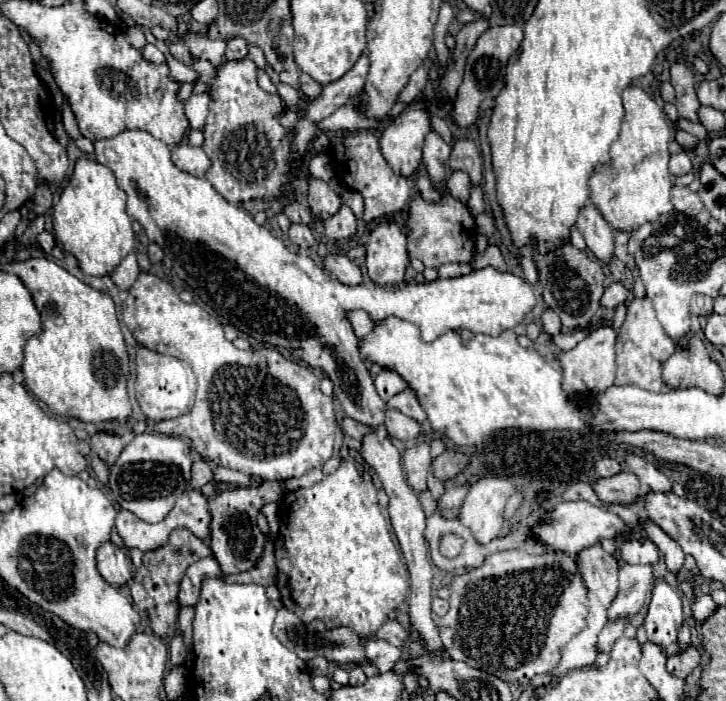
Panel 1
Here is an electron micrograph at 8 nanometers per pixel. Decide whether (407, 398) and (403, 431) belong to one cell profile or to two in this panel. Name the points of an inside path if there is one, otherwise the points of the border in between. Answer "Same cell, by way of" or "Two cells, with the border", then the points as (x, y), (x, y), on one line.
Two cells, with the border (386, 411), (390, 411), (393, 409), (399, 410), (400, 412), (403, 412), (406, 416), (409, 416), (410, 418), (417, 420), (421, 424), (424, 424)

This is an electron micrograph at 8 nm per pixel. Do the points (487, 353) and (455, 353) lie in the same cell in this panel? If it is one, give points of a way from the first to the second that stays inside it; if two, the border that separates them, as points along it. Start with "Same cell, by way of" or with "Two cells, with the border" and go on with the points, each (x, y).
Same cell, by way of (473, 359)

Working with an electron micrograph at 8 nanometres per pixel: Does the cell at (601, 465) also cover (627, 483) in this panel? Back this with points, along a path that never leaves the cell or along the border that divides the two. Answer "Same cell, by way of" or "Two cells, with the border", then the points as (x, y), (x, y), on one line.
Two cells, with the border (597, 477), (607, 478), (608, 476), (615, 476), (624, 468)

